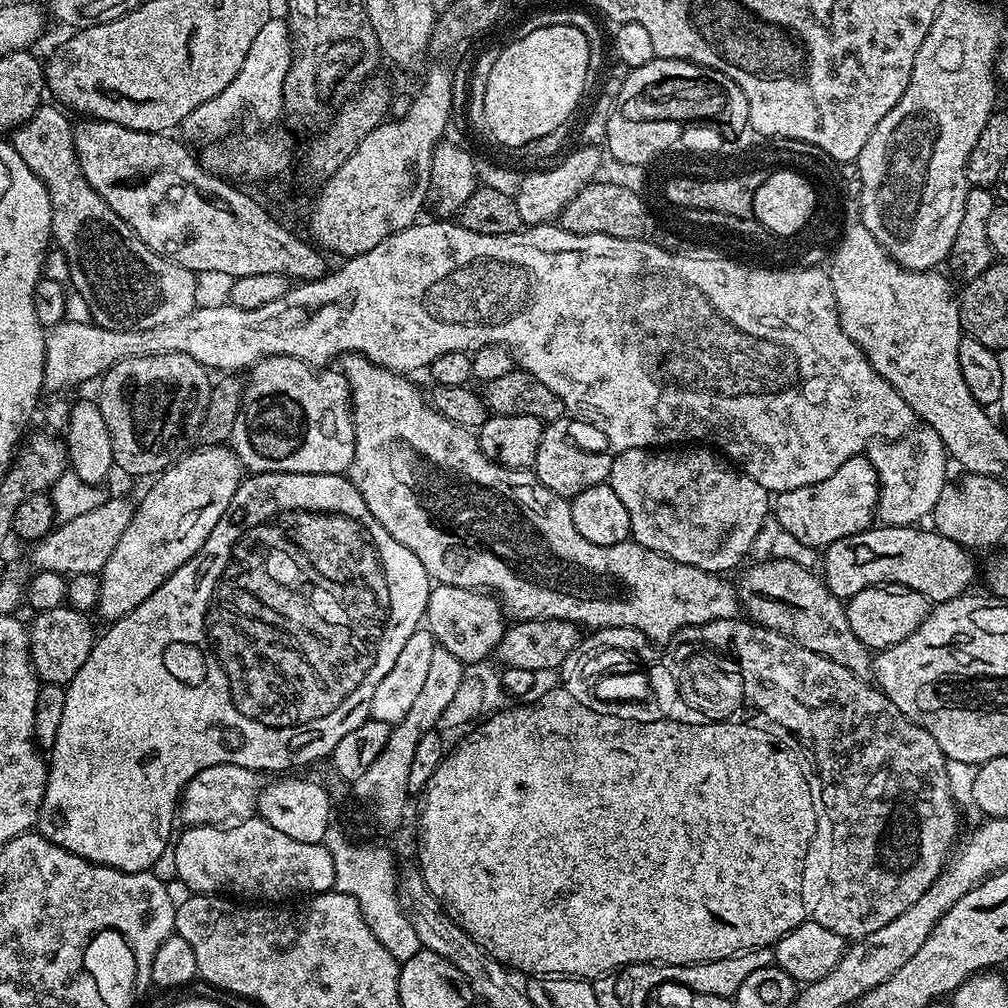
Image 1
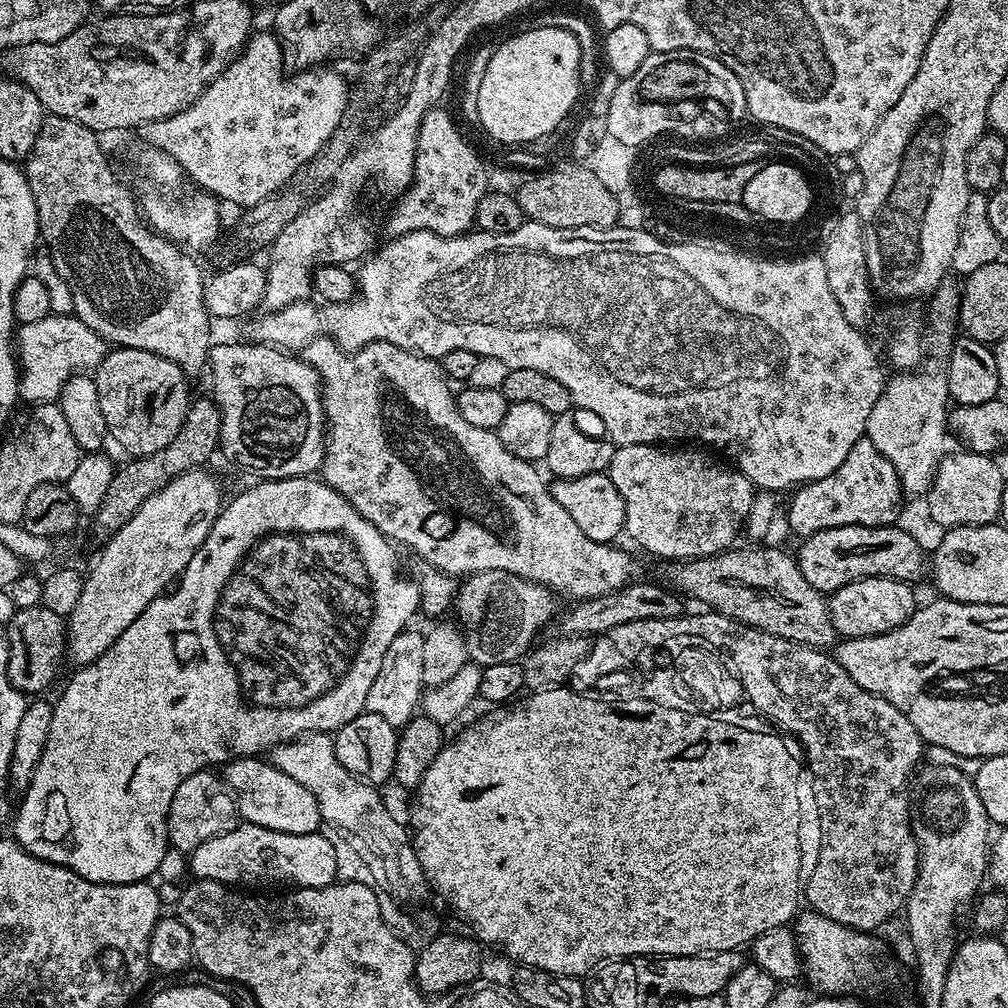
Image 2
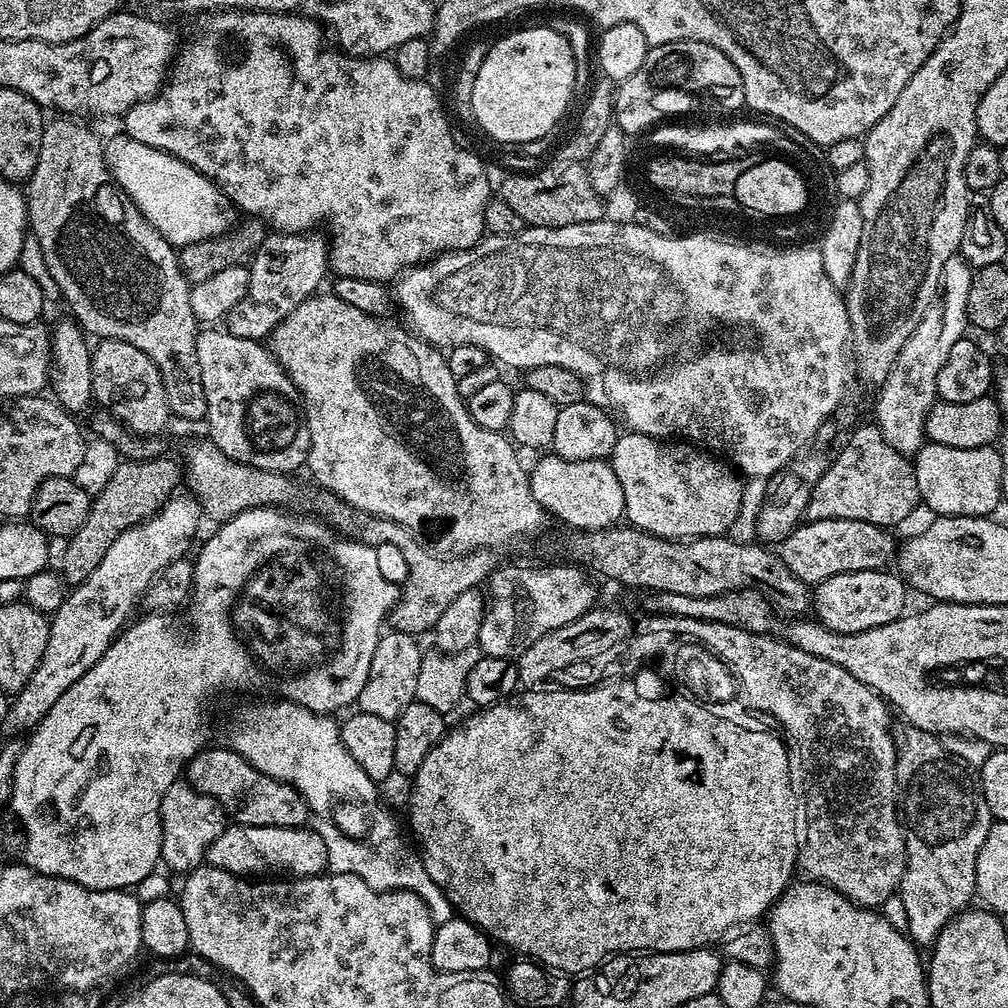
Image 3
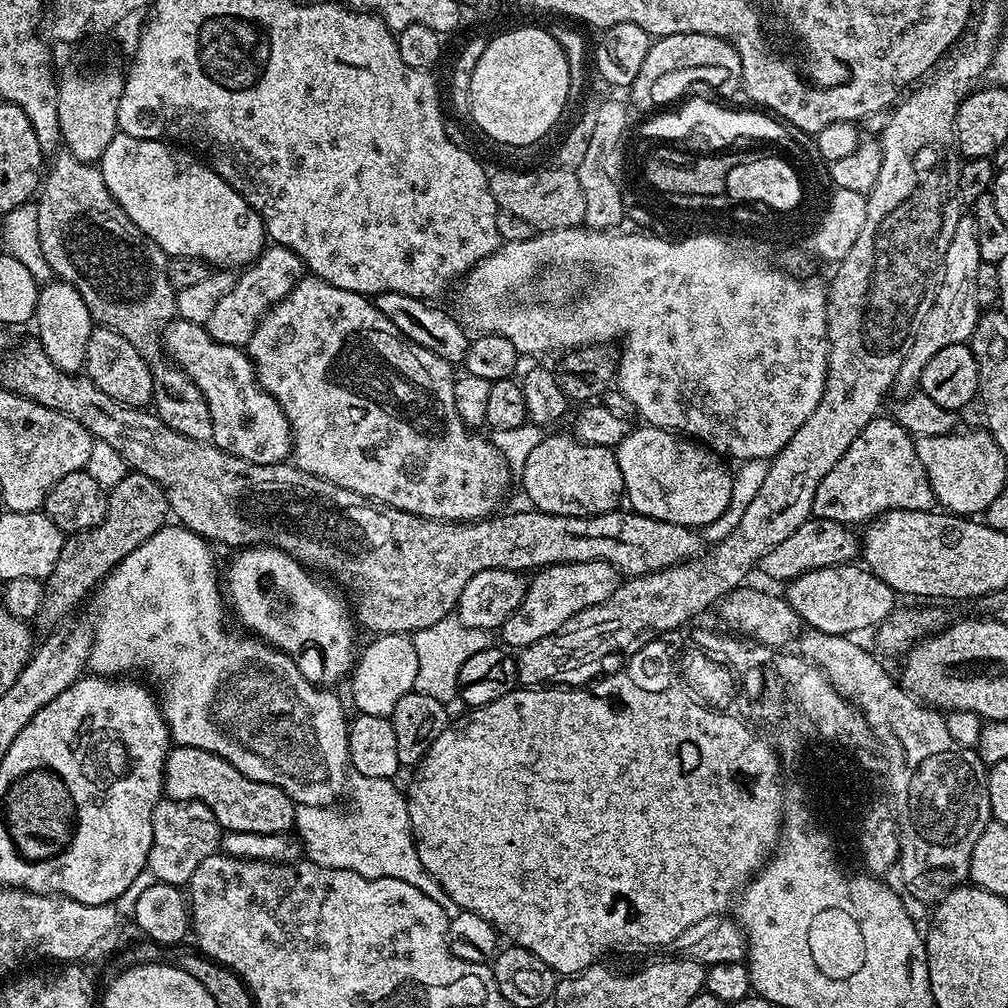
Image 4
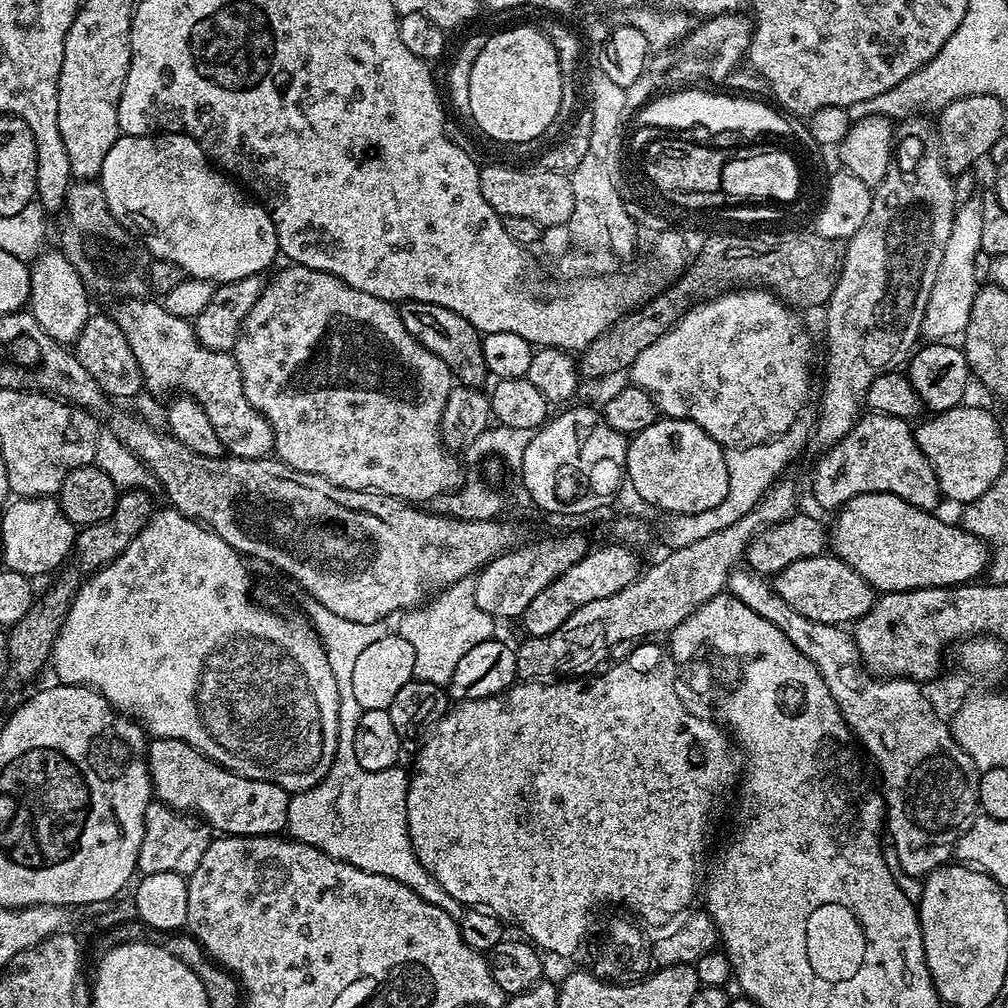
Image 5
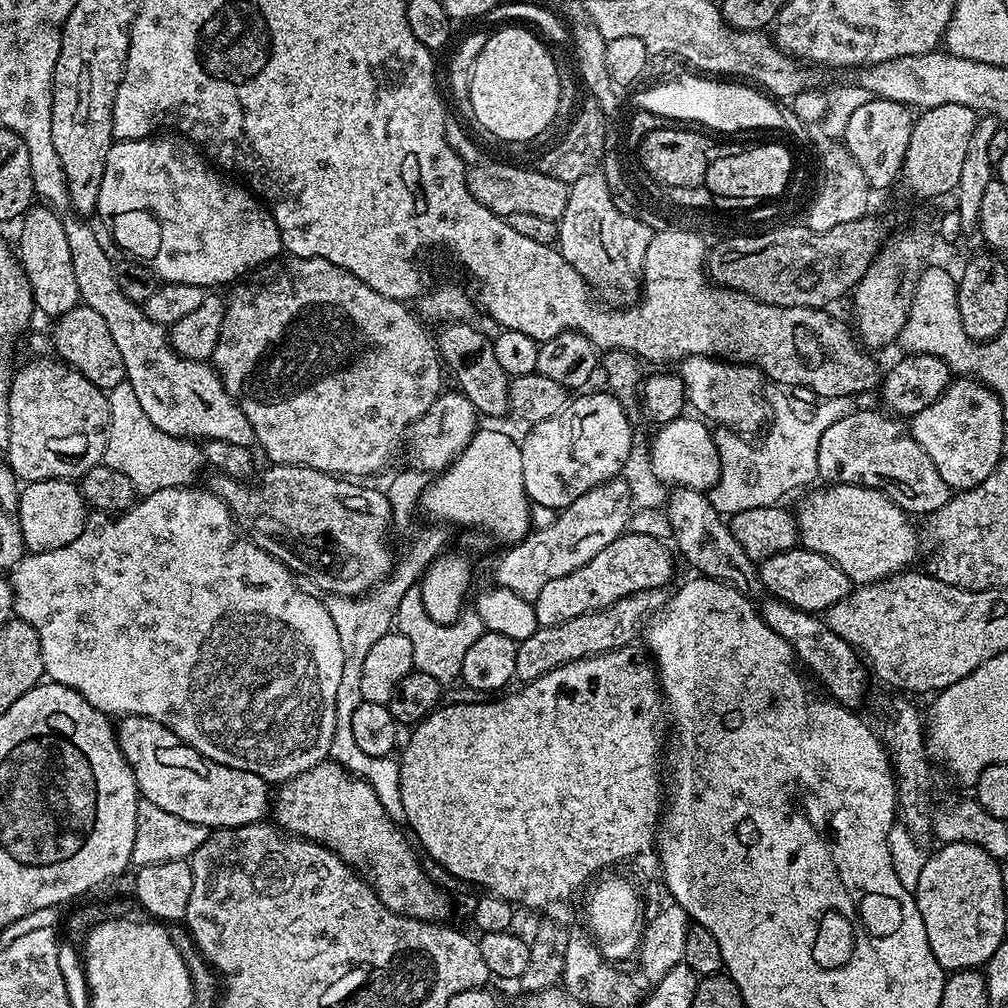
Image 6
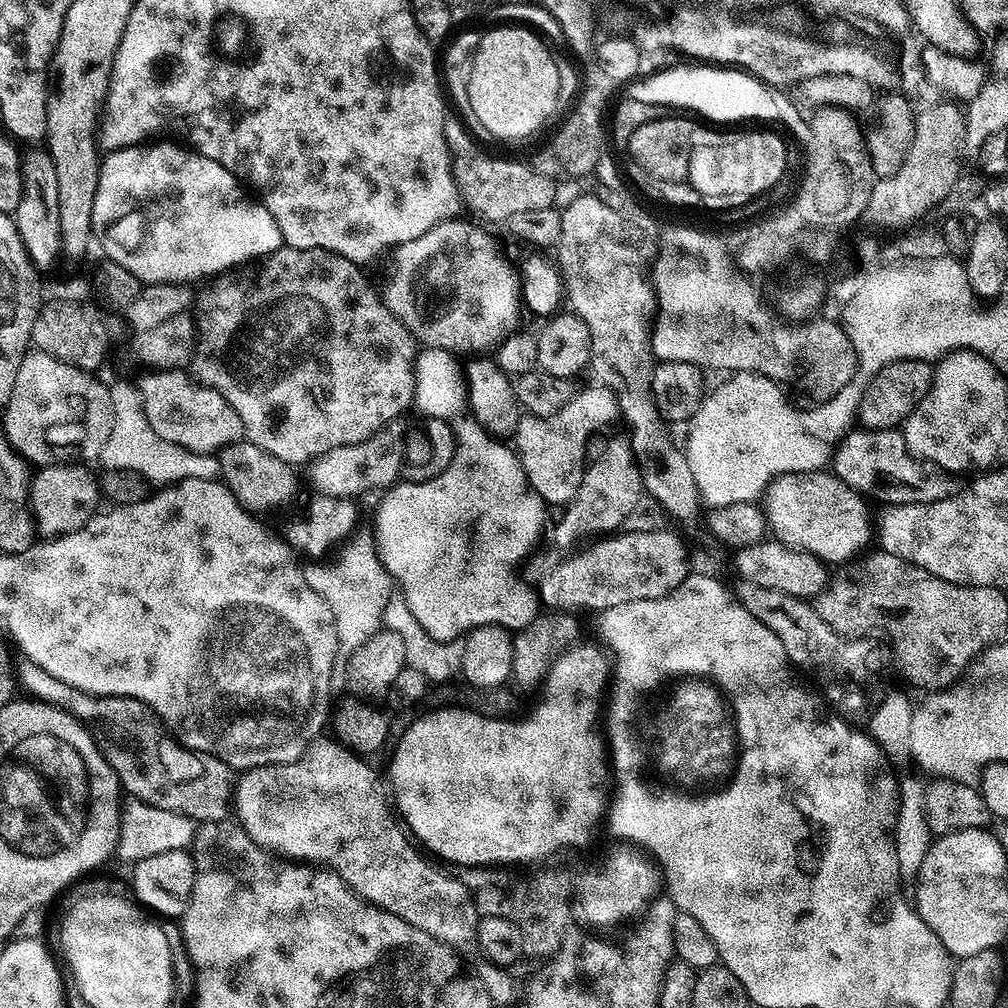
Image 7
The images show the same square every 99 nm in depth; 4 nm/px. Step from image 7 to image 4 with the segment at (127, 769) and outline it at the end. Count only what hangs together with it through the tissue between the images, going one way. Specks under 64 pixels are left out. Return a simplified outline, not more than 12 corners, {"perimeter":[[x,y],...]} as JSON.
{"perimeter":[[173,747],[169,800],[197,800],[221,829],[292,832],[296,804],[230,762]]}

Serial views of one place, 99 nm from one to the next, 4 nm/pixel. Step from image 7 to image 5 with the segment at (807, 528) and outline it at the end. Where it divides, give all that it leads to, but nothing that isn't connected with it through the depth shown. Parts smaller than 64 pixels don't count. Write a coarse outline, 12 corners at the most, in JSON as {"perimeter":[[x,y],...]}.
{"perimeter":[[858,494],[830,548],[877,593],[975,581],[990,549],[894,494]]}

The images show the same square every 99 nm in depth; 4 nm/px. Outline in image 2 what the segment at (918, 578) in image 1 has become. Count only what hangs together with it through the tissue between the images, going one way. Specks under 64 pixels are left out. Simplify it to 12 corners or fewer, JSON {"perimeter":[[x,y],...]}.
{"perimeter":[[838,526],[795,558],[814,590],[916,582],[926,552],[900,526]]}

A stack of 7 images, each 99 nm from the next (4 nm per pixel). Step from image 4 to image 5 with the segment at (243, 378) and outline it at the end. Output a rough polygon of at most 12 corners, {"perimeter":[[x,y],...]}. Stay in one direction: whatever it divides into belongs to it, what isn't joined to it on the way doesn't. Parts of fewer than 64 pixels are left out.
{"perimeter":[[144,298],[114,311],[144,388],[197,400],[220,445],[273,451],[232,352]]}

